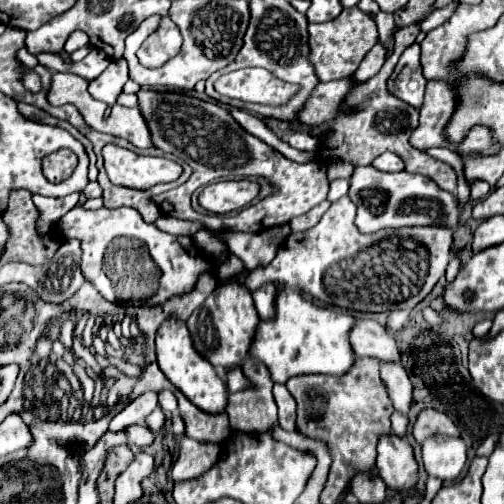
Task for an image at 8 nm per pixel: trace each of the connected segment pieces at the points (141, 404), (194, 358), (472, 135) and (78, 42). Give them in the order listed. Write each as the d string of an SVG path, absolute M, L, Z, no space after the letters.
M144 392L140 394L136 400L132 400L122 412L118 412L112 420L110 420L110 430L124 430L132 424L142 422L154 408L158 406L158 394L156 392Z
M164 320L158 328L156 336L156 356L158 356L158 366L164 372L164 376L180 390L184 396L204 412L224 412L226 408L226 384L224 380L216 374L214 366L200 354L194 352L194 344L190 340L188 324L184 320Z
M476 126L468 132L464 142L458 146L458 150L464 152L482 152L482 154L494 154L498 148L492 144L490 130L484 126Z
M76 30L76 32L72 32L72 34L70 34L70 38L68 38L68 42L66 42L66 46L64 46L64 50L66 50L68 54L72 54L74 50L78 50L78 48L82 48L84 44L88 44L88 36L86 36L84 32L80 32L80 30Z

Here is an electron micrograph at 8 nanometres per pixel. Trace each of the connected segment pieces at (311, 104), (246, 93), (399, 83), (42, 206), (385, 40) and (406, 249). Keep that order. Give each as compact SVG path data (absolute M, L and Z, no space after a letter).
M336 80L318 84L314 92L310 94L310 100L306 100L306 108L298 112L298 120L304 124L318 124L330 120L332 114L336 114L340 102L344 100L346 92L354 86L350 80Z
M248 68L222 76L216 82L216 90L228 98L238 98L244 102L284 104L298 90L298 86L278 80L264 68Z
M412 44L402 52L388 80L388 92L414 108L420 108L424 88L426 88L426 78L422 76L420 68L420 46Z
M72 192L64 198L46 198L46 196L40 196L36 194L34 196L34 204L36 208L40 210L40 220L38 220L38 226L46 232L50 226L56 226L56 222L68 212L72 210L76 204L78 204L78 198L80 194L78 192Z
M380 10L378 14L374 14L374 22L376 22L378 32L380 32L380 42L388 48L388 52L392 52L392 30L396 28L392 14Z
M344 196L334 202L322 220L298 234L290 234L284 244L278 248L274 260L268 266L260 266L248 272L244 284L248 290L256 290L266 282L274 282L288 288L300 288L302 292L322 300L326 304L334 304L346 310L356 312L392 312L392 310L412 310L420 300L424 300L434 284L444 276L450 252L452 252L452 228L448 226L412 226L398 230L382 230L376 234L362 234L356 224L356 206Z

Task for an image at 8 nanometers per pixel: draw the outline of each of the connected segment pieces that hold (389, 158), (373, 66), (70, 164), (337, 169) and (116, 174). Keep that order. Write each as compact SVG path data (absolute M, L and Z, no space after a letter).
M384 152L384 154L380 154L380 156L372 162L372 166L378 168L378 170L382 170L382 172L400 172L400 170L404 170L402 160L400 160L394 152Z
M376 44L376 46L364 56L364 60L360 62L354 78L356 78L356 80L368 80L368 78L372 78L374 74L378 74L378 70L382 68L382 64L384 64L384 60L386 60L386 54L388 54L388 52L382 48L382 44Z
M58 150L58 152L52 152L52 154L44 156L42 172L48 180L62 182L74 172L76 162L78 162L78 158L72 150Z
M337 162L331 164L327 168L327 178L329 182L335 179L343 178L349 180L353 174L354 167L346 162Z
M114 144L104 146L104 168L112 184L148 190L160 182L174 182L182 174L182 166L164 156L142 156Z

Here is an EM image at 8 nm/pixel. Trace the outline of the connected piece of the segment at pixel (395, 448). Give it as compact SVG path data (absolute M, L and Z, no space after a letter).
M396 434L380 436L376 468L378 476L390 490L412 490L418 480L418 464L414 460L412 448Z

